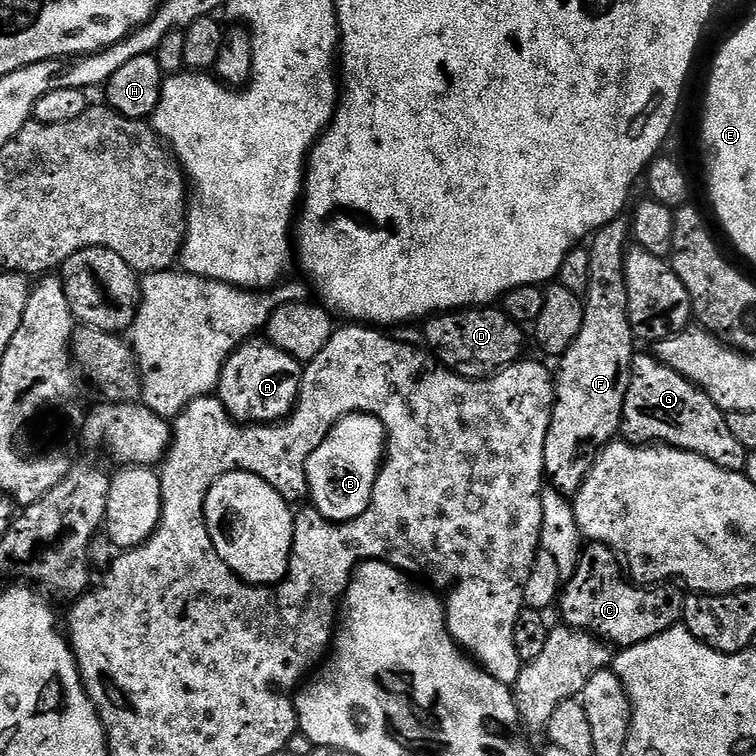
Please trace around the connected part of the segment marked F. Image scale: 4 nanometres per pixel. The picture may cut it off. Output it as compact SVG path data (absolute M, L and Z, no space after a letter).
M627 219L611 220L590 240L590 282L584 301L582 331L574 346L559 357L560 373L554 376L556 401L544 447L544 474L551 487L575 497L592 468L592 461L617 439L624 417L626 390L632 377L634 337L628 317L624 257L630 247Z

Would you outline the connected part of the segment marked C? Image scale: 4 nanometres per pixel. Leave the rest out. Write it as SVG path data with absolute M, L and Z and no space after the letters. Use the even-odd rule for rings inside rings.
M592 542L580 553L580 561L574 574L563 585L558 609L560 608L560 616L564 619L561 621L567 627L576 628L580 632L590 632L609 645L623 650L630 646L638 646L662 634L668 628L677 627L684 615L684 598L685 593L676 586L637 586L627 575L622 574L621 561L611 548Z

